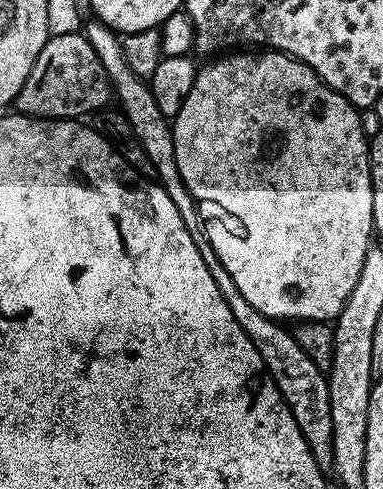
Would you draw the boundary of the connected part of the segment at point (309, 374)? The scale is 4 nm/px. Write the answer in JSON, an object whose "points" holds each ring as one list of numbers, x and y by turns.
{"points":[[91,20,84,25,83,33,97,52,98,59,101,60,102,67,105,68,106,76,111,81,112,91,120,110,126,116,126,120,133,131,135,138,142,146,146,154,148,165,155,170,156,179,160,186,169,196,170,200,177,207,177,212,188,228,189,234,193,236,193,244,201,253,201,258,205,261,205,266,209,271,209,276,217,283,221,296,225,299,225,304,229,306,233,318,240,324,242,330,249,340,254,342,262,362,266,364,267,371,270,372,275,387,281,392,287,407,297,421,297,426,301,429,301,434,313,453,317,466,324,472,332,471,333,462,333,418,330,415,329,388,326,373,317,364,305,355,301,346,297,344,294,333,285,330,282,323,272,318,265,317,263,313,257,312,255,308,242,296,237,286,233,282,232,276,225,271,225,266,217,259,213,252,212,245,208,238,203,234,202,222,199,218,198,203,189,193,187,185,181,180,180,169,177,168,176,146,173,140,172,123,165,117,157,102,150,85,142,78,137,77,125,60,122,39,114,30,108,28,103,22]]}

